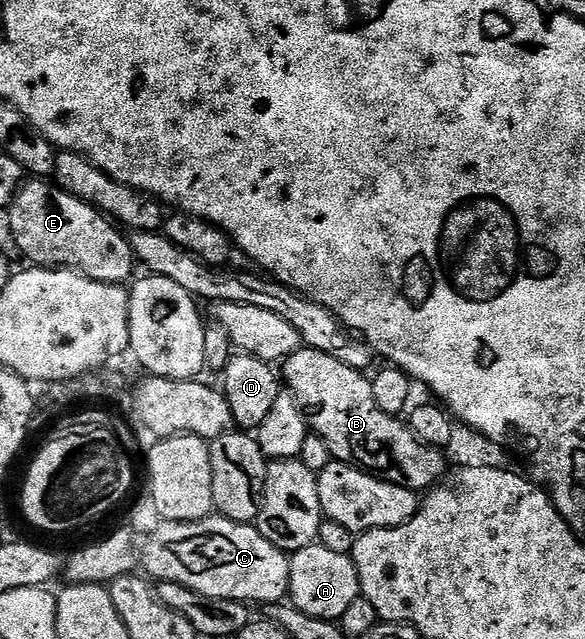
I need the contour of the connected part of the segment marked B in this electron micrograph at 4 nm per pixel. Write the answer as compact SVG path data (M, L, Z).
M302 346L283 361L283 380L304 412L308 427L325 439L332 459L356 464L383 480L414 490L428 490L444 477L444 455L422 444L401 416L379 410L372 379L362 369L347 366L323 350Z

